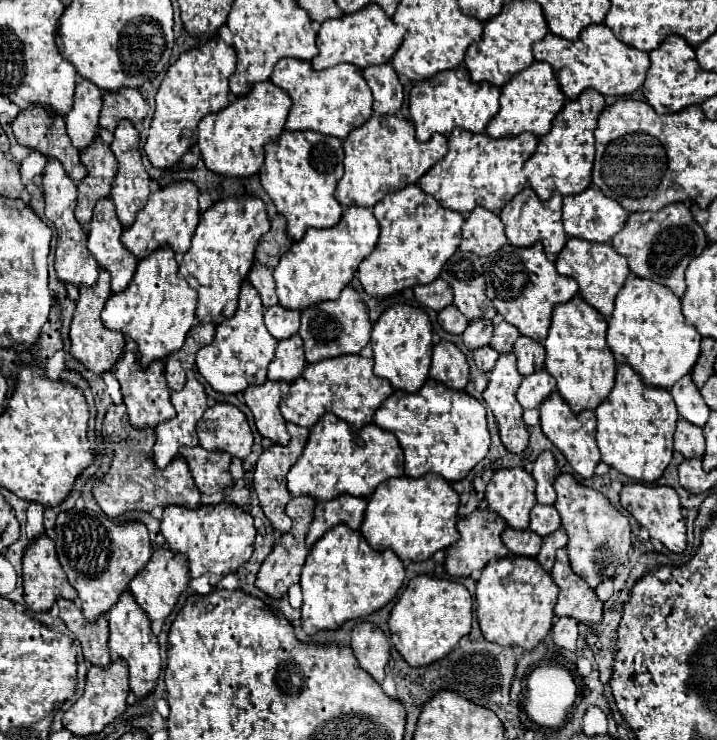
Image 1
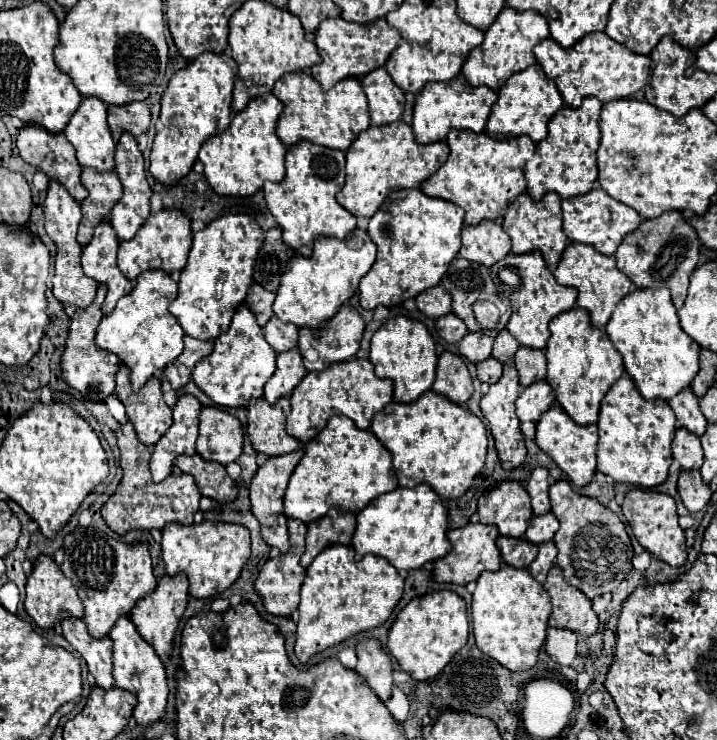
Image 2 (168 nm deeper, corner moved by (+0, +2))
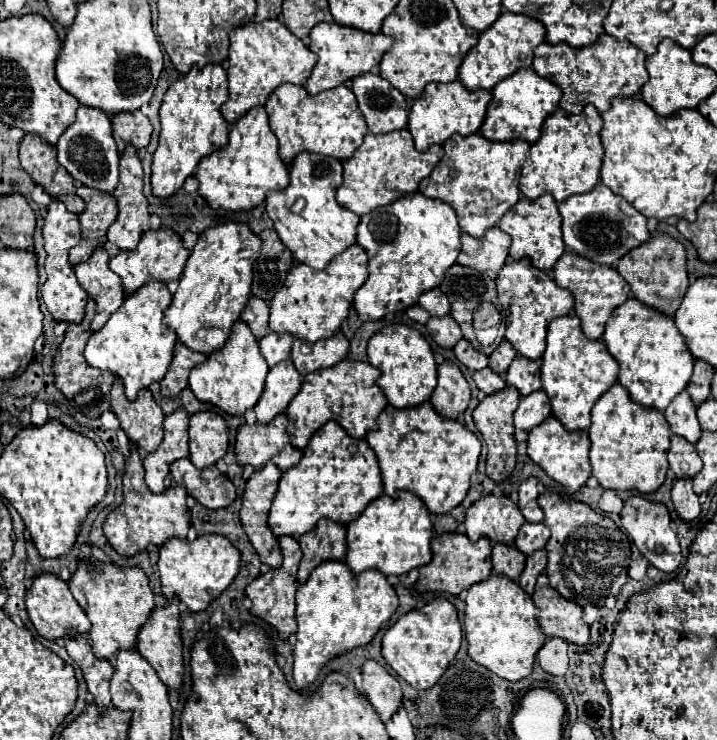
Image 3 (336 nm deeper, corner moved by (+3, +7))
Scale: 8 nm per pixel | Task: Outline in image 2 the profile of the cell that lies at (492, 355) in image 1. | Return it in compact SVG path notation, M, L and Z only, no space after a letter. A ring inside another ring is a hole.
M492 357L486 363L478 363L476 367L478 367L478 379L482 383L492 385L492 383L496 383L502 377L502 365L498 361L494 361Z

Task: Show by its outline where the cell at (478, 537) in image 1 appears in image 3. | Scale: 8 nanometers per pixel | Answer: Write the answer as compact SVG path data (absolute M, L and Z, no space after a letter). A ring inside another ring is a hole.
M445 532L437 534L431 540L431 550L433 550L433 560L419 568L419 580L415 584L415 590L419 592L449 592L449 594L459 594L461 590L485 580L493 572L491 564L491 540L479 538L477 542L471 542L467 534L459 532Z

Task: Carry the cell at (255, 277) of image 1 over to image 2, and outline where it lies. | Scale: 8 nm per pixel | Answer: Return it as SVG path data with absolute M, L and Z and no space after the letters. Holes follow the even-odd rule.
M254 283L248 297L246 297L246 305L254 313L260 327L264 327L270 321L270 317L274 315L272 303L274 303L274 293L268 293L262 285Z

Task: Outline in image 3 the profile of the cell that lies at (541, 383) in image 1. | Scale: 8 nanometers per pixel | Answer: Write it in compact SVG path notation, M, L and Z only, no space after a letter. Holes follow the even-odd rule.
M535 390L531 392L531 396L521 396L515 410L515 428L531 430L547 416L551 416L551 402L547 400L547 394L543 390Z

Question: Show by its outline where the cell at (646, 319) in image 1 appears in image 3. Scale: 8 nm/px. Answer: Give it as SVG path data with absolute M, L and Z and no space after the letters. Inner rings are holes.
M629 298L623 306L615 308L611 320L607 320L603 340L621 366L619 384L627 388L629 396L637 404L665 410L673 396L685 390L693 372L695 358L691 356L683 334L677 330L671 316L661 314L659 310L643 304L641 300Z

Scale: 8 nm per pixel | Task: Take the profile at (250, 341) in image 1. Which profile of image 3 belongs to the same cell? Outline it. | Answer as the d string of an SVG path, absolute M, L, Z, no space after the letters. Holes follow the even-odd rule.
M237 320L231 328L231 336L227 338L225 346L211 352L207 362L191 370L189 388L201 402L211 402L227 414L241 416L247 408L253 408L261 398L267 372L269 366L267 360L263 360L263 354L259 352L255 336L251 336L251 330L243 324L243 320Z

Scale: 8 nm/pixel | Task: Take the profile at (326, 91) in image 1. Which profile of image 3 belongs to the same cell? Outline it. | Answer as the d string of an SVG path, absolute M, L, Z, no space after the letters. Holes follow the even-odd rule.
M281 84L265 102L265 110L269 114L271 130L279 140L279 154L285 164L303 150L347 160L361 146L363 136L367 134L367 124L355 104L355 94L345 84L317 94L317 98L309 96L305 86Z

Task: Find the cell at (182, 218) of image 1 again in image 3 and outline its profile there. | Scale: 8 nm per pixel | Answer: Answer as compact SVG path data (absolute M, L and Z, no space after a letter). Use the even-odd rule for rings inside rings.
M159 228L159 230L147 230L141 236L135 250L119 250L119 254L109 262L109 266L117 276L121 276L125 294L133 294L137 288L141 288L149 280L169 282L179 278L185 268L185 262L189 260L189 254L191 252L183 246L183 240L179 238L177 232L169 228Z

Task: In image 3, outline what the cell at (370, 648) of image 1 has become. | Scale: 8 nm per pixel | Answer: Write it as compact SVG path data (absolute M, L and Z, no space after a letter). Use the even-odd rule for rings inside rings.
M365 660L363 668L363 692L369 698L369 702L375 706L377 714L383 722L387 722L397 708L401 706L401 686L395 676L391 676L385 666L381 666L377 660Z

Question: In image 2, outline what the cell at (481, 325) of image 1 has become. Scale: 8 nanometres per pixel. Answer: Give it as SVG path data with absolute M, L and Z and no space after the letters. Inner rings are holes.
M468 333L460 343L458 351L462 357L466 357L470 363L480 363L490 357L492 351L492 337L486 333Z

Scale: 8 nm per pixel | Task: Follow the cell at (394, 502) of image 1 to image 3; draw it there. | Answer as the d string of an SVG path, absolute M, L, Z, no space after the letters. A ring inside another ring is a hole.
M401 490L397 498L381 494L359 518L347 524L347 566L357 574L369 568L381 570L385 576L401 576L411 568L421 568L431 562L433 522L431 512L413 492Z

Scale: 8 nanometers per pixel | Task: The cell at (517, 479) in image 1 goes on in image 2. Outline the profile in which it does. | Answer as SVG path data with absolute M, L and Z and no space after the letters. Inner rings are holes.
M502 481L478 499L478 519L484 525L496 525L504 537L520 539L532 517L530 495L518 481Z

